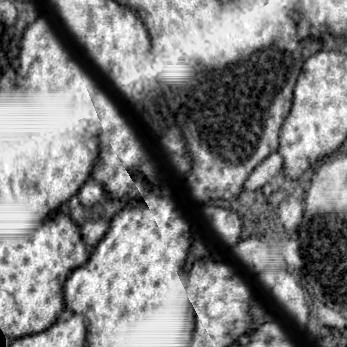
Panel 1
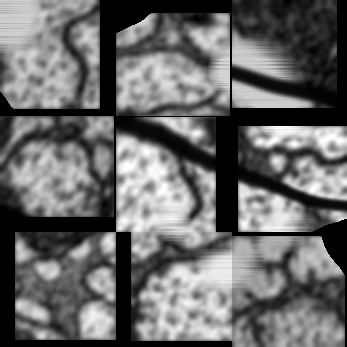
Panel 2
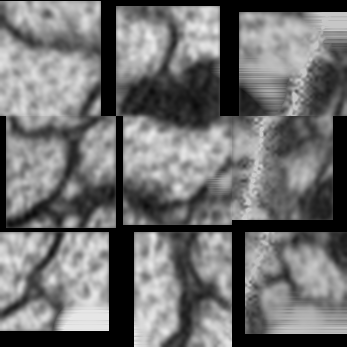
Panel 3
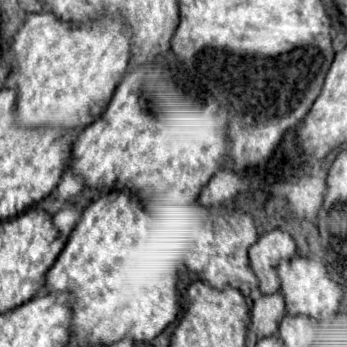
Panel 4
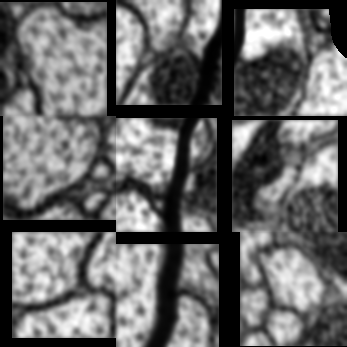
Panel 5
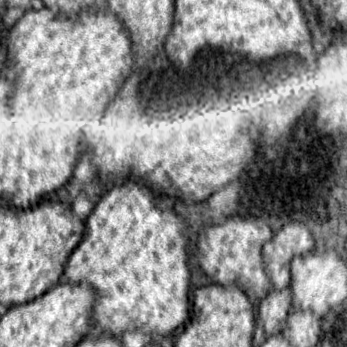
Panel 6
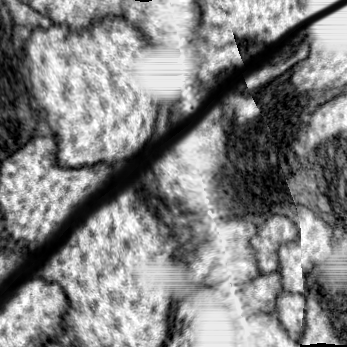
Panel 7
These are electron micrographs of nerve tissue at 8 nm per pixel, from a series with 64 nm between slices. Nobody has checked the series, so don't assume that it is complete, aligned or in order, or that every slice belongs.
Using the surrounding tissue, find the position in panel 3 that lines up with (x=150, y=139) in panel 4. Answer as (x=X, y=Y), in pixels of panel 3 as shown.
(x=157, y=134)

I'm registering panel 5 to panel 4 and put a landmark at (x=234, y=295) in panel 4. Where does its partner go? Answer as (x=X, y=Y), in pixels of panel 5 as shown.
(x=195, y=307)

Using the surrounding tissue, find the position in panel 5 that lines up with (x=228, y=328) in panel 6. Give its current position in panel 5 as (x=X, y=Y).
(x=180, y=332)

